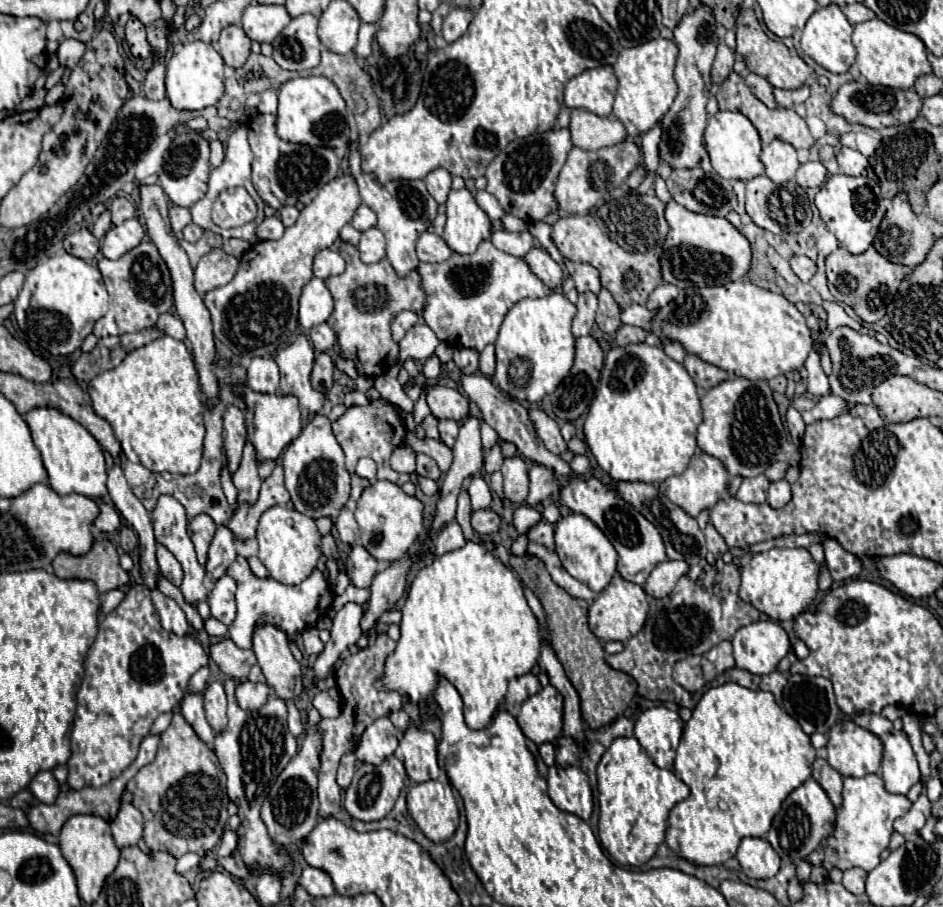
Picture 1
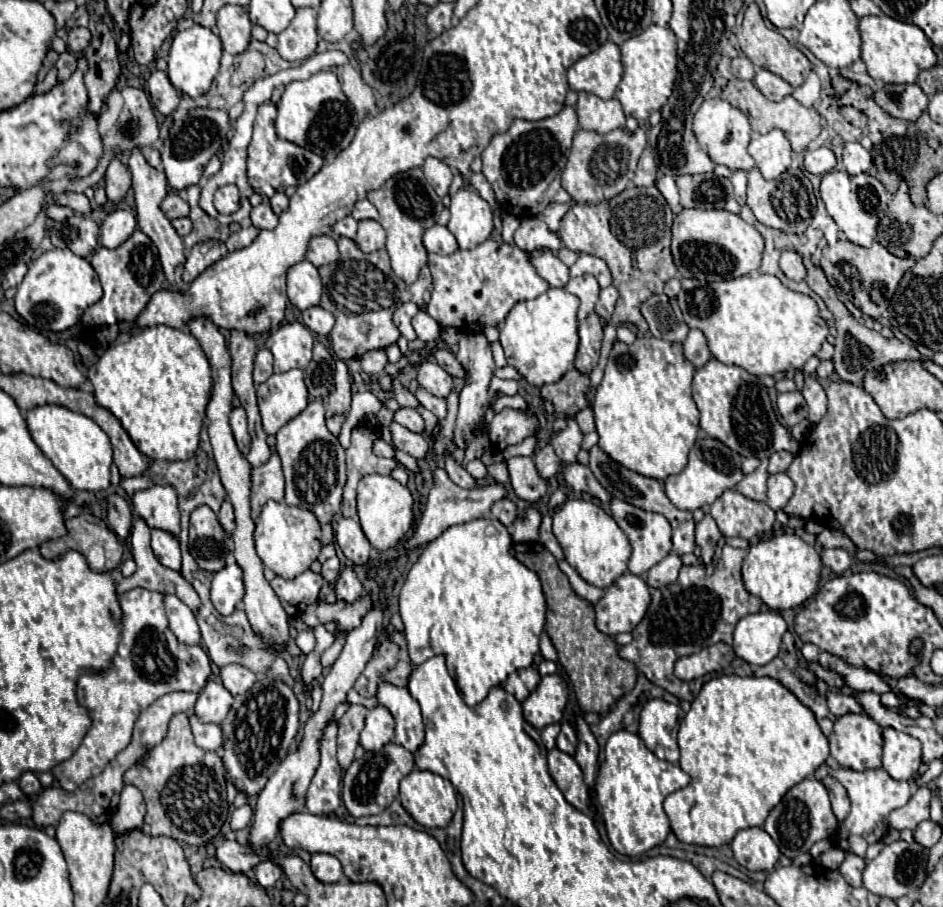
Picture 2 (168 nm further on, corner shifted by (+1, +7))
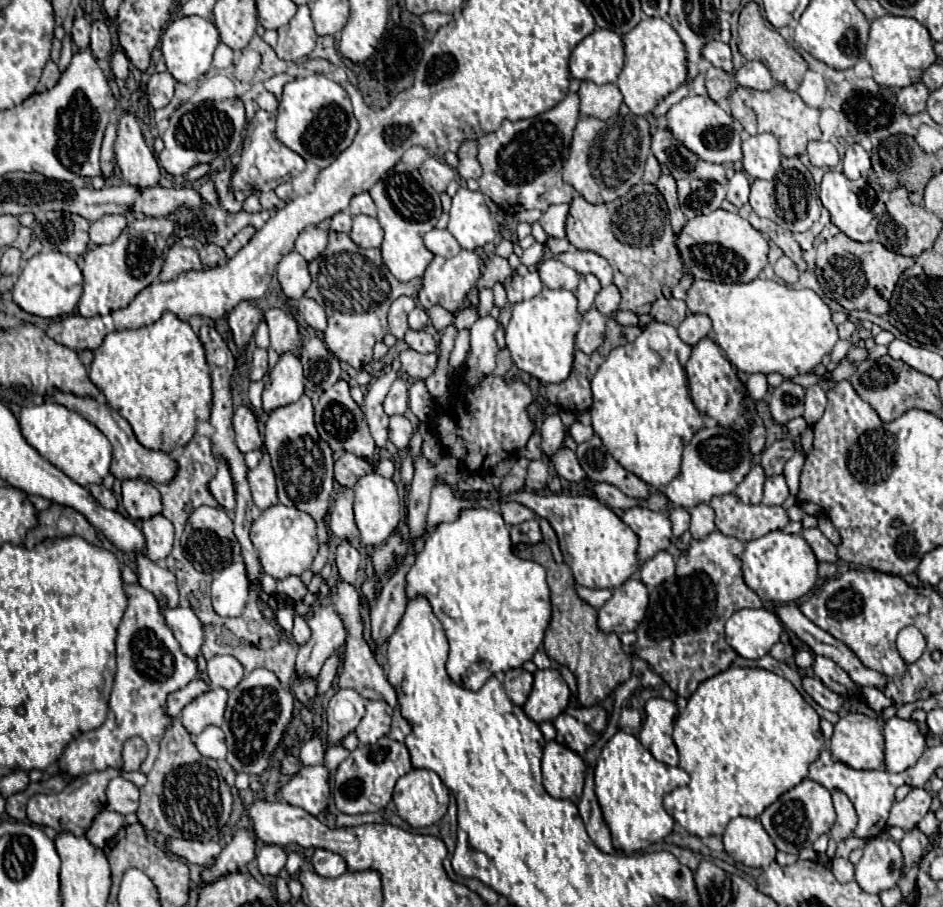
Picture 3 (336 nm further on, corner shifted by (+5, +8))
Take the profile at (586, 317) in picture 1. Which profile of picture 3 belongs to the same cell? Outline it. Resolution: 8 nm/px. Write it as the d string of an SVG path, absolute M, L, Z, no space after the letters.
M582 275L580 277L580 285L578 285L578 291L576 291L578 311L580 313L586 313L592 307L598 289L600 289L600 283L598 283L598 279L594 275Z

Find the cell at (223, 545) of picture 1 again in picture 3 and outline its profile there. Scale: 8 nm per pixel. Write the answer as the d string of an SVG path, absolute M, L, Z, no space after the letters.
M224 459L218 461L218 473L210 481L210 491L218 499L218 503L232 515L236 507L236 493L234 493L234 479L230 477L230 469Z

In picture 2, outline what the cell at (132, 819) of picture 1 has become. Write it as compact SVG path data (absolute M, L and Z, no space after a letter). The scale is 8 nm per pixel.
M124 786L124 790L120 794L118 810L116 810L114 818L110 820L110 826L116 834L140 830L144 824L144 814L146 814L146 806L144 806L142 792L136 786Z

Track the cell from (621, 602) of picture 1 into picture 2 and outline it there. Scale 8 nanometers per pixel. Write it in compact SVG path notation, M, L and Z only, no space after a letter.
M624 572L594 604L596 626L608 636L632 632L644 618L648 604L650 588L646 580L632 572Z

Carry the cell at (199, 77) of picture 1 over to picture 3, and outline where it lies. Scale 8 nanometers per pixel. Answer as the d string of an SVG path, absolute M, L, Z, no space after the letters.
M180 17L172 21L162 35L162 53L172 77L180 83L194 83L212 65L212 53L220 43L218 29L212 21L202 17Z

